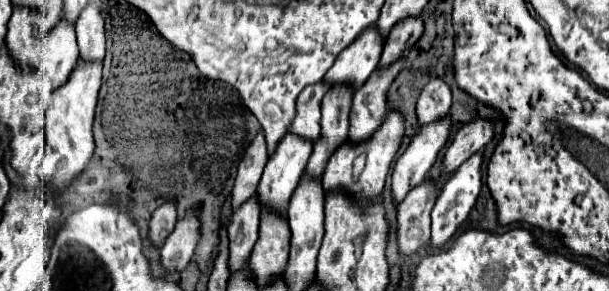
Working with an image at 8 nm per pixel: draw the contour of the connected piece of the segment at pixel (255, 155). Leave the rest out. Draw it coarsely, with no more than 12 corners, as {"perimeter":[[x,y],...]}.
{"perimeter":[[252,139],[232,189],[234,211],[258,187],[268,161],[266,139]]}

